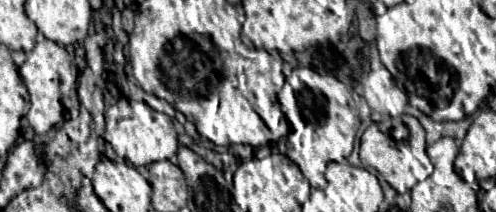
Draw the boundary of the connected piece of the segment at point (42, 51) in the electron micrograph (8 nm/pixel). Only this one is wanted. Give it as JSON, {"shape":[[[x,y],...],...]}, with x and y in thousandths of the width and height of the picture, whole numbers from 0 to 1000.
{"shape":[[[81,193],[40,316],[40,363],[60,439],[60,524],[52,542],[60,599],[73,637],[93,637],[113,580],[125,571],[131,505],[125,476],[145,462],[153,439],[157,330],[145,297],[137,245],[105,193]]]}

